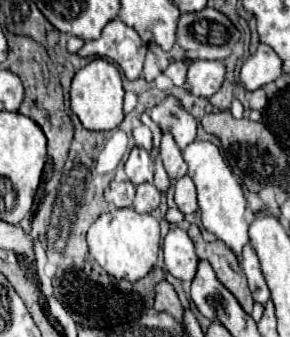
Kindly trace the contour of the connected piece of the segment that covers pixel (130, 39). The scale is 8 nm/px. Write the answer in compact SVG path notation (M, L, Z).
M111 20L99 40L85 42L85 46L79 50L79 56L83 58L107 58L121 66L129 80L137 80L141 76L145 54L147 46L139 34L121 20Z

